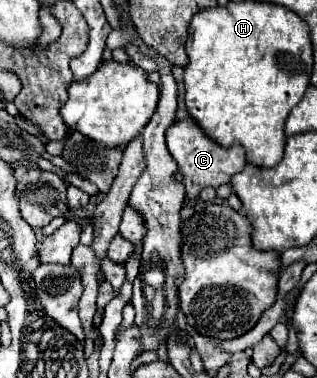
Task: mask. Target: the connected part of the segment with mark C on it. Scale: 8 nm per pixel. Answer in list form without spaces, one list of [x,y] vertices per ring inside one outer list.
[[[192,117],[170,125],[170,129],[166,131],[166,145],[172,157],[178,161],[178,169],[184,175],[182,183],[190,199],[196,199],[204,187],[220,187],[224,183],[230,183],[230,177],[246,165],[246,151],[240,145],[230,145],[230,147],[218,145],[200,129],[200,125]]]

